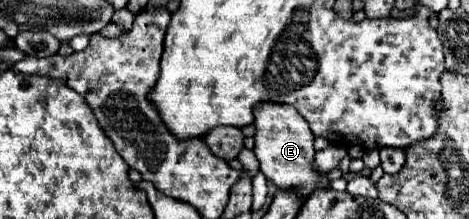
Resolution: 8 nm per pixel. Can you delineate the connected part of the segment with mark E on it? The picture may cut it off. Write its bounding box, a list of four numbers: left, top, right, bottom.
[253,102,319,196]

